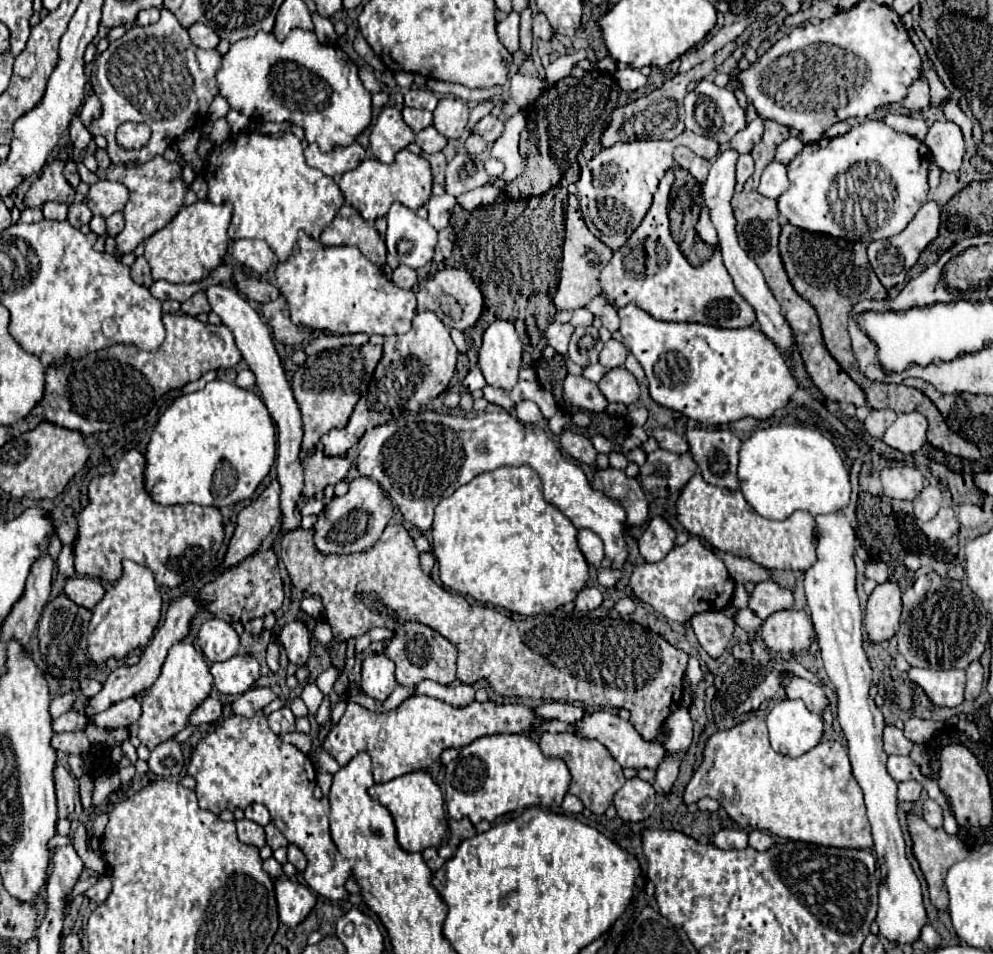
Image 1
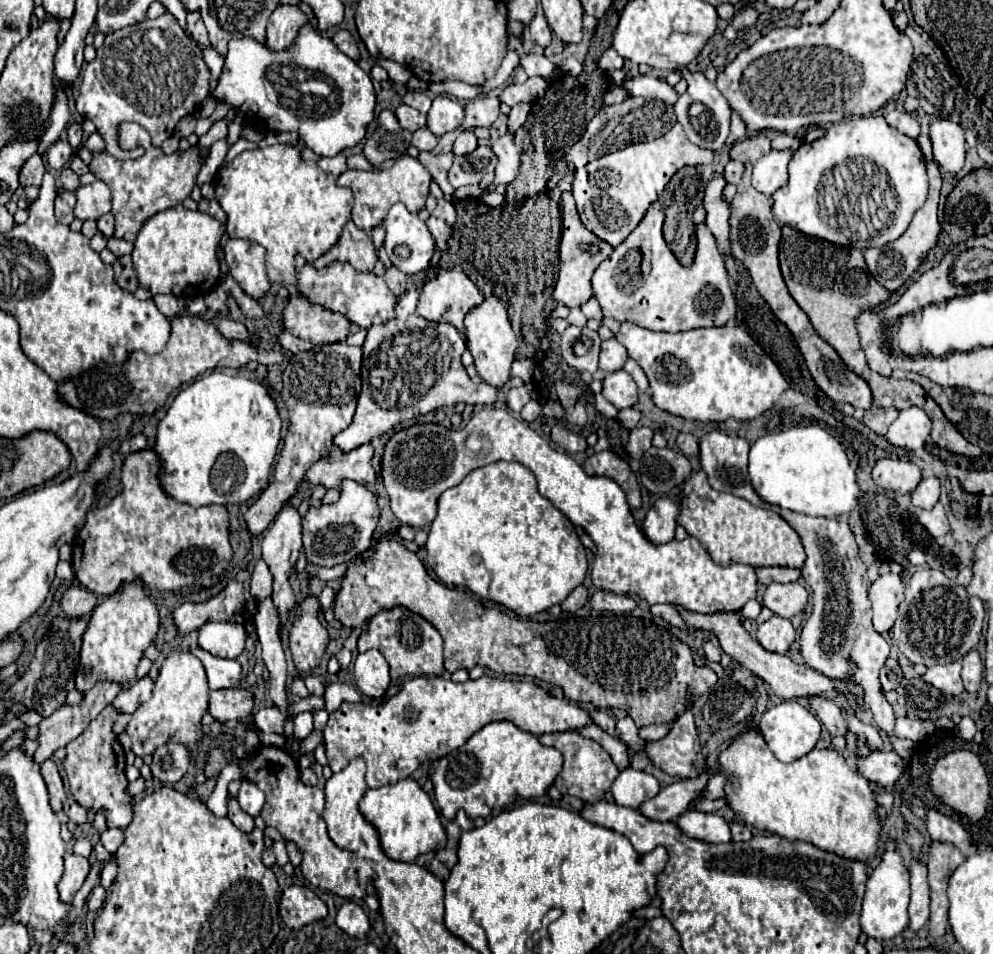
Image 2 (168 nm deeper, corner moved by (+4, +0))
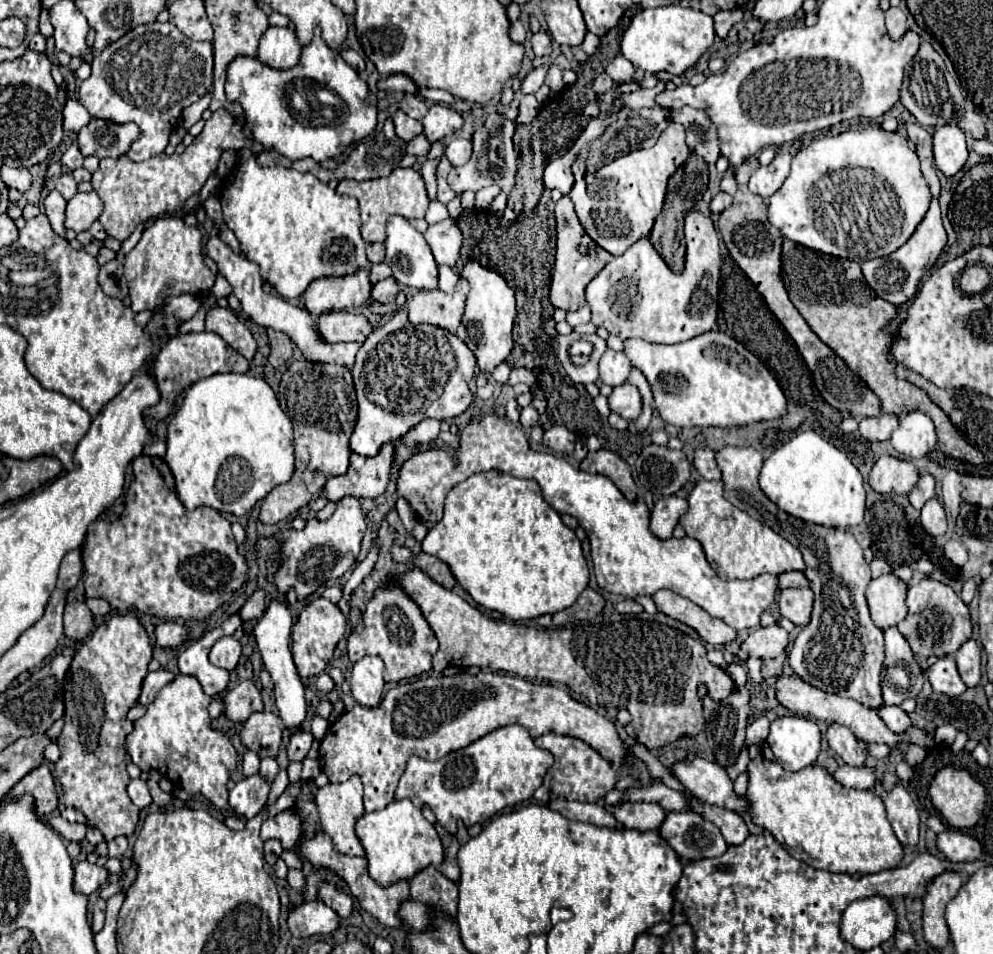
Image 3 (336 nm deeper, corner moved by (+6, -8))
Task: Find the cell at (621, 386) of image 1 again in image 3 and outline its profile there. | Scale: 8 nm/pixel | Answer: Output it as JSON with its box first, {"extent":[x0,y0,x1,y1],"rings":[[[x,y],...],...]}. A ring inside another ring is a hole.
{"extent":[609,383,641,421],"rings":[[[623,383],[613,387],[609,395],[609,407],[613,413],[621,415],[627,421],[635,421],[641,413],[641,395],[635,385]]]}

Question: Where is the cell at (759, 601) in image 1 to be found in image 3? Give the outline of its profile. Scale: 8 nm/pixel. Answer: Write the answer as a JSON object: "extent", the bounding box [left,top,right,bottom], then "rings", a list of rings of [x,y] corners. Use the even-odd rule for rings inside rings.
{"extent":[777,587,813,625],"rings":[[[809,587],[805,589],[783,589],[777,595],[779,611],[783,617],[793,621],[795,625],[807,625],[811,617],[811,605],[813,605],[813,591]]]}

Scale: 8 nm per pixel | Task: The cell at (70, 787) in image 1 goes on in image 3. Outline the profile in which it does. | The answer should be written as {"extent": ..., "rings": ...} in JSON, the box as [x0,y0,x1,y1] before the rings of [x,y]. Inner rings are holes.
{"extent":[7,763,57,817],"rings":[[[43,763],[35,771],[27,773],[7,795],[9,797],[21,797],[23,793],[31,793],[35,797],[35,809],[41,817],[49,817],[57,809],[57,791],[53,783],[53,775],[49,771],[49,765]]]}

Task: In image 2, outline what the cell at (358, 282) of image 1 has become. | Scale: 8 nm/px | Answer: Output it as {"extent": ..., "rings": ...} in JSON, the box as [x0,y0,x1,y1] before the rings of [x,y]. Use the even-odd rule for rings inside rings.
{"extent":[297,257,395,327],"rings":[[[297,257],[297,281],[299,291],[317,305],[323,305],[325,309],[343,313],[351,323],[359,327],[371,327],[373,323],[385,323],[385,319],[393,319],[393,307],[395,307],[395,295],[385,285],[383,277],[377,277],[375,273],[357,273],[349,263],[333,263],[321,271],[313,269],[311,263]]]}

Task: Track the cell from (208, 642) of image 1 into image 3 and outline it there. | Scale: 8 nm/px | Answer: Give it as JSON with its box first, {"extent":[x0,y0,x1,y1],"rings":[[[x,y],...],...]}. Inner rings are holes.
{"extent":[209,635,241,671],"rings":[[[227,635],[227,637],[221,637],[213,647],[211,647],[211,653],[209,653],[209,661],[217,667],[223,667],[227,671],[233,671],[239,663],[239,657],[241,657],[241,643]]]}

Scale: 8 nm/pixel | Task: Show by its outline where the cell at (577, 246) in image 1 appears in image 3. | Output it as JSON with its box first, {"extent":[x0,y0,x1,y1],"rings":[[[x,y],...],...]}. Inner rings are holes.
{"extent":[549,195,613,311],"rings":[[[563,195],[555,205],[555,219],[557,219],[557,255],[555,255],[555,271],[551,279],[551,293],[549,299],[553,307],[565,309],[565,311],[577,311],[581,309],[585,301],[585,287],[589,281],[613,259],[611,253],[603,251],[589,235],[585,235],[569,195]]]}

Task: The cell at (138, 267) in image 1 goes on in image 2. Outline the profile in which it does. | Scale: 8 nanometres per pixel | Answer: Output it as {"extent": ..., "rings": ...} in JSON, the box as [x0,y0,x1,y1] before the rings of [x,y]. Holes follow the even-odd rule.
{"extent":[113,255,139,293],"rings":[[[131,255],[119,257],[119,259],[113,263],[113,273],[115,273],[115,283],[117,283],[121,289],[127,289],[127,291],[133,293],[133,291],[139,287],[139,281],[137,281],[135,271],[133,271]]]}

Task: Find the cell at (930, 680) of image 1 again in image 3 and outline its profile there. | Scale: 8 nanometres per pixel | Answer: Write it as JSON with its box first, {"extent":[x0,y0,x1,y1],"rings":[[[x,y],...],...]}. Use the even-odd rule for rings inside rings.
{"extent":[927,655,967,697],"rings":[[[947,655],[943,659],[939,659],[927,673],[931,685],[933,685],[933,691],[937,693],[945,693],[949,697],[955,697],[955,695],[961,695],[967,687],[963,685],[959,673],[957,673],[957,665],[955,665],[955,657],[953,655]]]}

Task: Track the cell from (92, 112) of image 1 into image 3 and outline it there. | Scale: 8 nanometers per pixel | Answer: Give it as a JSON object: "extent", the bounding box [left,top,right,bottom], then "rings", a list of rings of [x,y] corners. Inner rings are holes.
{"extent":[61,145,85,171],"rings":[[[69,145],[67,151],[65,151],[63,157],[61,157],[61,163],[65,165],[65,169],[73,171],[73,169],[77,169],[77,167],[83,165],[83,159],[85,159],[85,157],[81,155],[79,147],[77,147],[77,145]]]}

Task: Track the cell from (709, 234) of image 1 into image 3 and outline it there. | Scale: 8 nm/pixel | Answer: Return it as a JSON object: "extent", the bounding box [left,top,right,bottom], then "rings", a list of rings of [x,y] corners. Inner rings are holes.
{"extent":[709,191,733,215],"rings":[[[720,191],[715,195],[715,197],[713,197],[713,199],[711,199],[711,203],[709,203],[709,211],[719,215],[719,213],[723,213],[731,203],[733,203],[733,197],[731,197],[731,195],[727,195],[727,193],[723,191]]]}

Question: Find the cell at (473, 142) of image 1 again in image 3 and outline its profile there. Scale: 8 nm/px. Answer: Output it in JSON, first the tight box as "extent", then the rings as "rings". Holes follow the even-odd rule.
{"extent":[445,139,471,165],"rings":[[[453,139],[447,145],[445,157],[453,163],[453,165],[465,165],[471,157],[471,141],[469,139]]]}

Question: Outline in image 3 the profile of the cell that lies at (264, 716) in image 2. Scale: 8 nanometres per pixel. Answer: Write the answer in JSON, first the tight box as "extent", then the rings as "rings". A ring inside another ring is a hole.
{"extent":[241,713,283,759],"rings":[[[253,713],[241,731],[241,741],[247,749],[255,751],[261,759],[263,757],[277,757],[281,745],[281,731],[283,721],[275,713]]]}

